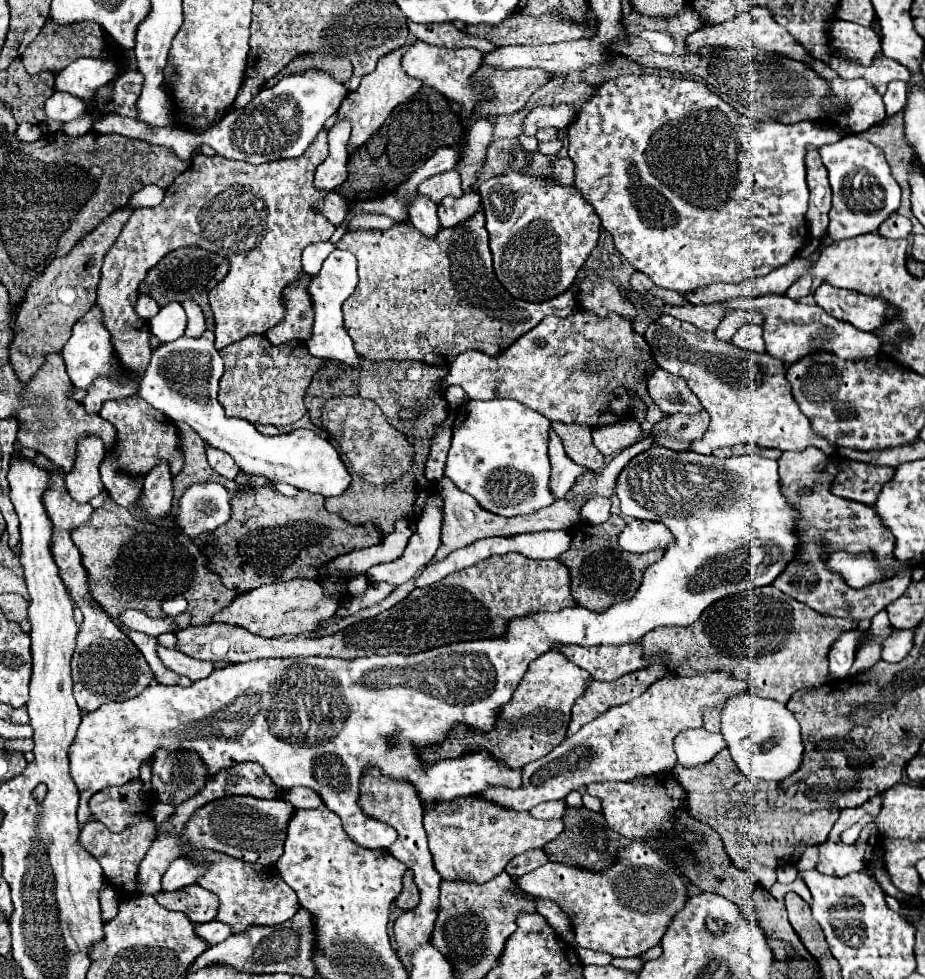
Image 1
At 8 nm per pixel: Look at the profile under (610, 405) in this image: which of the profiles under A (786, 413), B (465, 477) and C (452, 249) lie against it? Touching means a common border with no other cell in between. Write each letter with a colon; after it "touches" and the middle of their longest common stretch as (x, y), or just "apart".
A: touches (651, 351)
B: touches (518, 401)
C: touches (516, 338)

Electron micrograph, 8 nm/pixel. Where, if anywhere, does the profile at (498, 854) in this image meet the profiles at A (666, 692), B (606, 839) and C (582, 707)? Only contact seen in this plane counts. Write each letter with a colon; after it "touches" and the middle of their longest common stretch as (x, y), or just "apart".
A: touches (500, 806)
B: touches (557, 835)
C: apart

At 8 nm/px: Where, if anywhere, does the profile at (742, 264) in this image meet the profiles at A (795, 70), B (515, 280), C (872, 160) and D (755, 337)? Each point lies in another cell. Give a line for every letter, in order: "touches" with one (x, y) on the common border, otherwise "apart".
A: touches (792, 122)
B: touches (590, 205)
C: touches (832, 142)
D: apart

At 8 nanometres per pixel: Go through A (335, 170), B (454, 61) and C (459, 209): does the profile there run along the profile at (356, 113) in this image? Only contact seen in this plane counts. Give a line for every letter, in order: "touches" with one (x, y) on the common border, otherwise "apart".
A: touches (349, 135)
B: touches (405, 71)
C: apart

